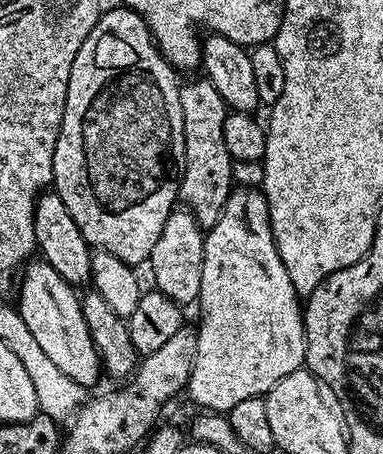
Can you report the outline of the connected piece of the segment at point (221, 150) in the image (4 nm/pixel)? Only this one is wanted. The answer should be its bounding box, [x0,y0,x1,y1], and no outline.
[178,79,235,231]

